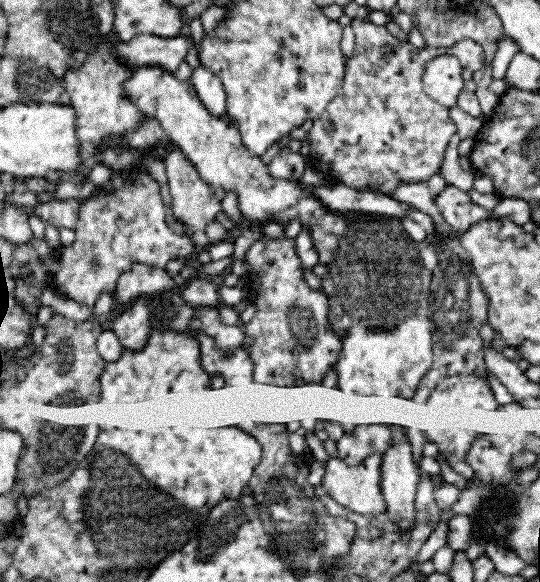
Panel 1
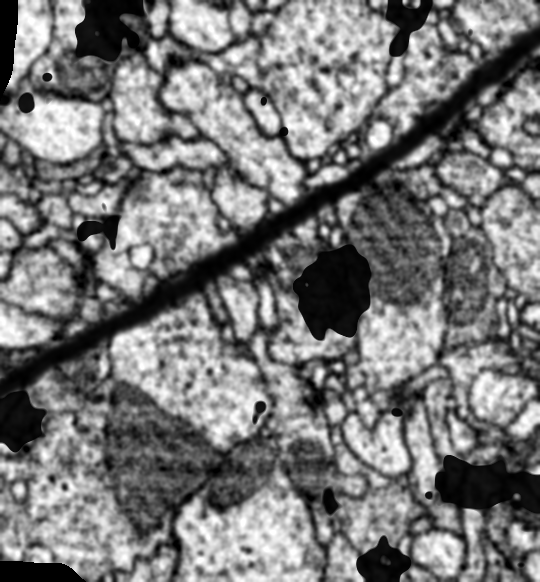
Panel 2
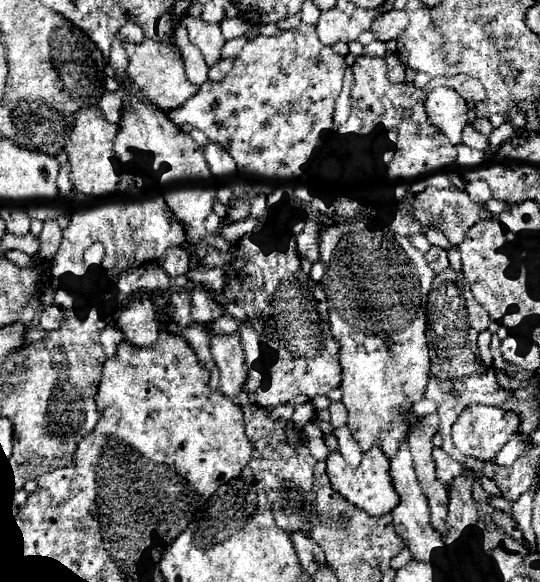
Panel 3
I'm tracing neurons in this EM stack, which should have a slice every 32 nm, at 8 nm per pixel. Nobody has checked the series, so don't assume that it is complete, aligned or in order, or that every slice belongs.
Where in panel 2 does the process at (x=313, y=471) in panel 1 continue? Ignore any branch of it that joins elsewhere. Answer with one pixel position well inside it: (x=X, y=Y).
(x=337, y=412)

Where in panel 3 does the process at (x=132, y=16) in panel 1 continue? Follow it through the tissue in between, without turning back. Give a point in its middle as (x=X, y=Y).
(x=158, y=75)

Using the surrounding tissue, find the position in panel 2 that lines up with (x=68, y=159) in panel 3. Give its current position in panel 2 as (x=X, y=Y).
(x=111, y=107)

